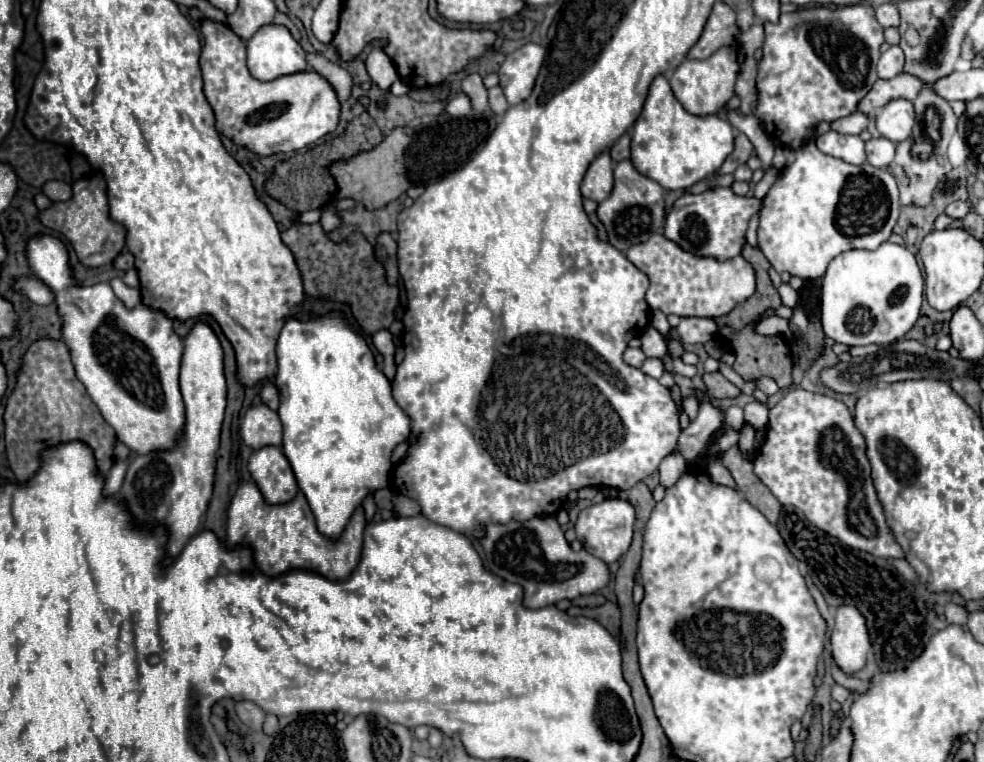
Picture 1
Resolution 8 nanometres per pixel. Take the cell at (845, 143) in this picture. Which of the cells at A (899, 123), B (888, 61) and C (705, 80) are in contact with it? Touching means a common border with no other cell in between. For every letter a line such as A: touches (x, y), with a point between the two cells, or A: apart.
A: apart
B: apart
C: apart

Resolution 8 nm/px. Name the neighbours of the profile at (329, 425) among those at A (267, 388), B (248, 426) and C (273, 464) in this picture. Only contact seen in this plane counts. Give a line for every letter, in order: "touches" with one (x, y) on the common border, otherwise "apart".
A: touches (277, 393)
B: touches (281, 427)
C: touches (291, 467)

